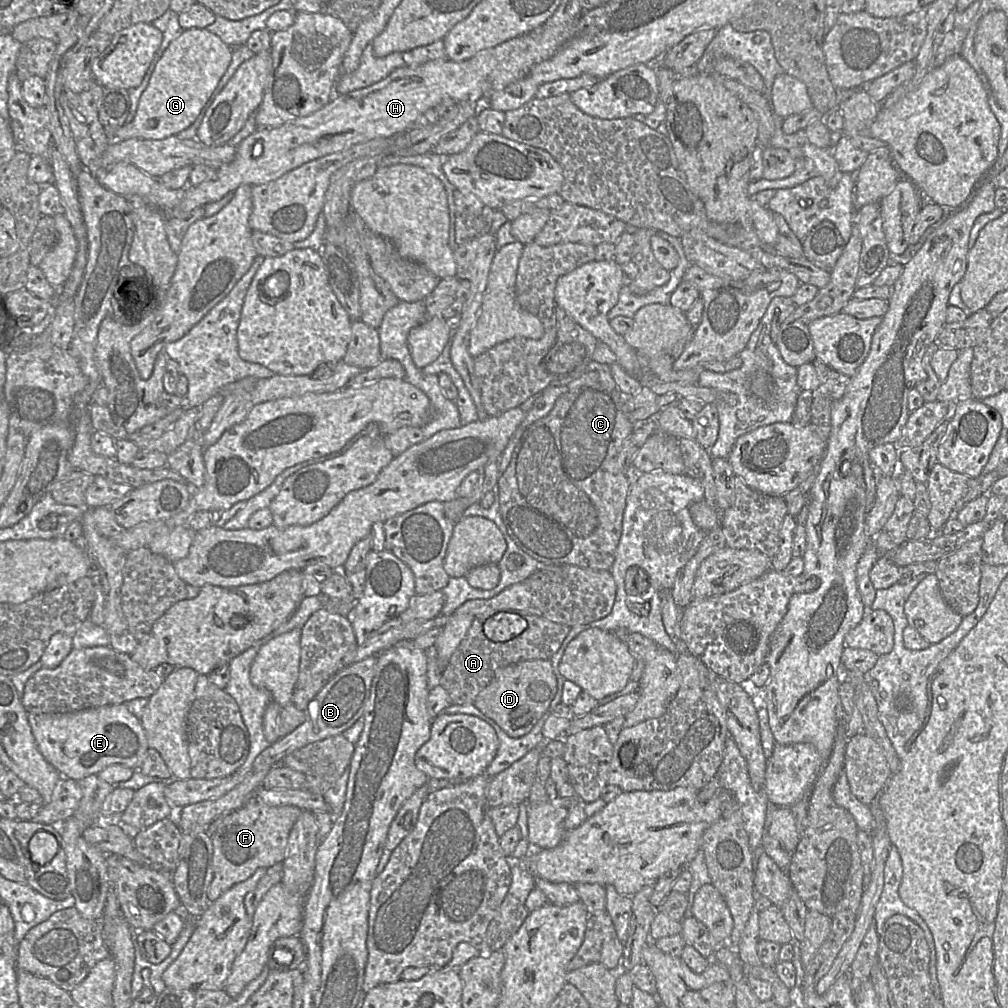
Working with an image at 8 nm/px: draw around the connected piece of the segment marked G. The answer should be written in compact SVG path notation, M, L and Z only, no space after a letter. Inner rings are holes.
M206 28L184 30L157 62L133 121L120 127L110 142L131 138L163 140L190 127L226 72L232 54L233 48Z

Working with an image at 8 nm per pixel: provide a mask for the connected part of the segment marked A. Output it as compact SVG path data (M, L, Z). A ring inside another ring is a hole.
M489 610L475 616L466 636L463 638L445 666L441 675L440 685L447 691L451 705L474 705L473 703L478 694L489 685L495 672L499 668L522 661L550 659L559 650L571 629L571 627L564 624L555 623L533 615L520 614L518 611L515 611L527 621L527 628L520 635L507 642L494 642L488 639L484 634L483 625L487 619L493 617L499 612L501 611Z

